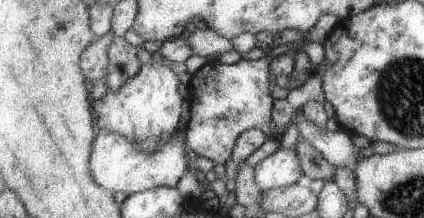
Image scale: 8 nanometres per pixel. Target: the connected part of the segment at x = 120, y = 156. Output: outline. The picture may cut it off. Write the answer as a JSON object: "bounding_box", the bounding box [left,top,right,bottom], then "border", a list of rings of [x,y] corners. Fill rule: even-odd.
{"bounding_box":[91,129,192,195],"border":[[[108,129],[97,130],[96,142],[92,146],[91,172],[95,180],[106,189],[115,192],[126,192],[132,195],[141,191],[157,187],[175,187],[179,180],[191,172],[190,161],[192,153],[187,145],[186,134],[183,138],[175,133],[167,141],[160,143],[160,146],[153,151],[141,149],[128,141],[124,135]]]}

